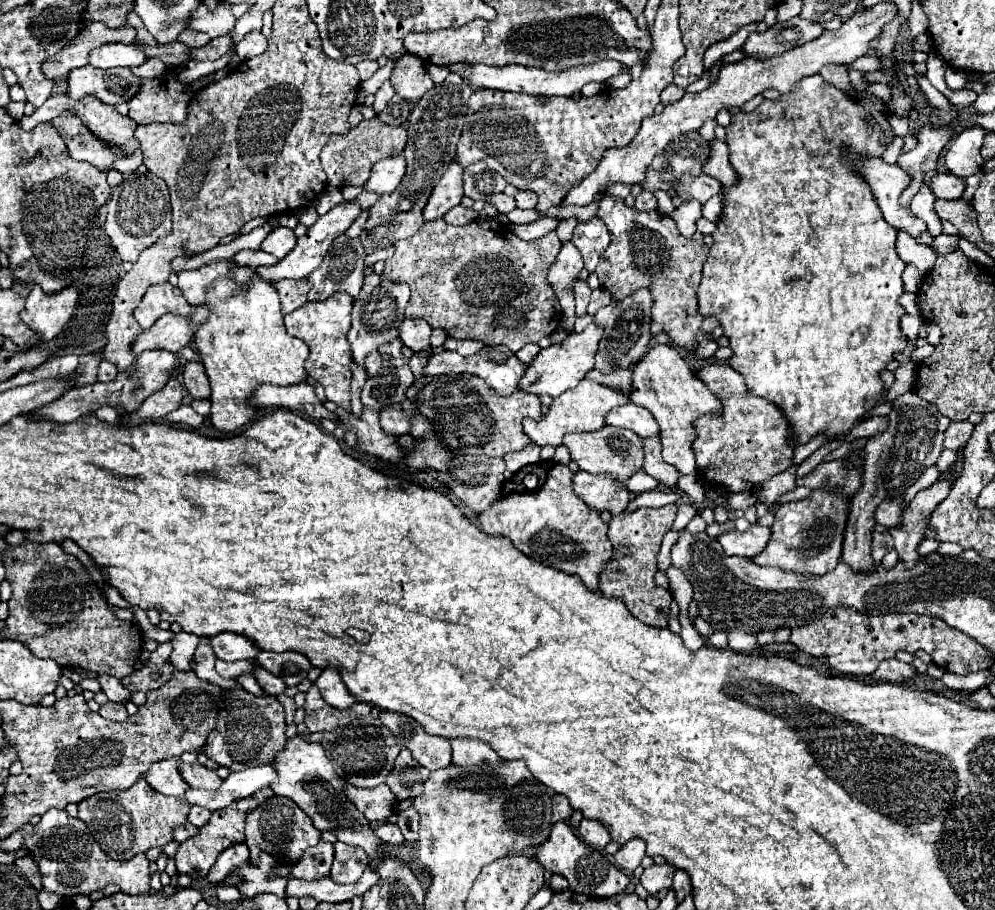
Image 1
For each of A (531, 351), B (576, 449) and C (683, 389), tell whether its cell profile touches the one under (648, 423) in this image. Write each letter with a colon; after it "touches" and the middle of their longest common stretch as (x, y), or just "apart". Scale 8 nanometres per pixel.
A: apart
B: touches (625, 429)
C: touches (650, 413)

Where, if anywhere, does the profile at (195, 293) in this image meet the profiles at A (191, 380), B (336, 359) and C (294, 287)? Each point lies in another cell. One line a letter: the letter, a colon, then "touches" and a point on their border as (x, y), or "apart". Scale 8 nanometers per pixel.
A: touches (206, 377)
B: touches (302, 341)
C: touches (279, 298)

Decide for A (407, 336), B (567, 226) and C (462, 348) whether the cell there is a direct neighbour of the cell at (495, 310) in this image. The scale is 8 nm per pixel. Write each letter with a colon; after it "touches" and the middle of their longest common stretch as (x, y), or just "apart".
A: touches (422, 319)
B: touches (558, 236)
C: touches (468, 339)

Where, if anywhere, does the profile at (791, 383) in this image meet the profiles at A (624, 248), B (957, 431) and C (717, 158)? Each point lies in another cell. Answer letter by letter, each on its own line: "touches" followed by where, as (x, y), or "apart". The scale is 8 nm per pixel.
A: touches (700, 282)
B: apart
C: touches (731, 166)

